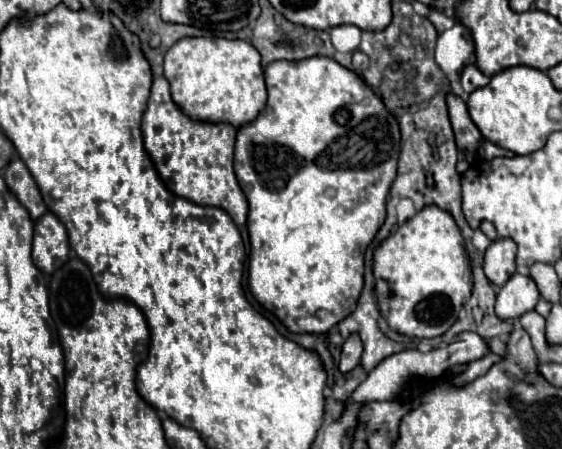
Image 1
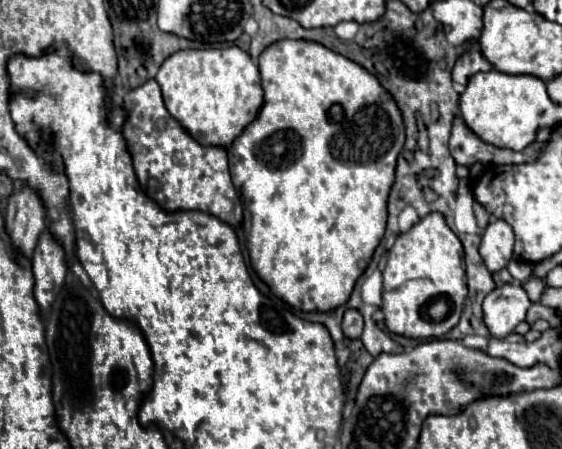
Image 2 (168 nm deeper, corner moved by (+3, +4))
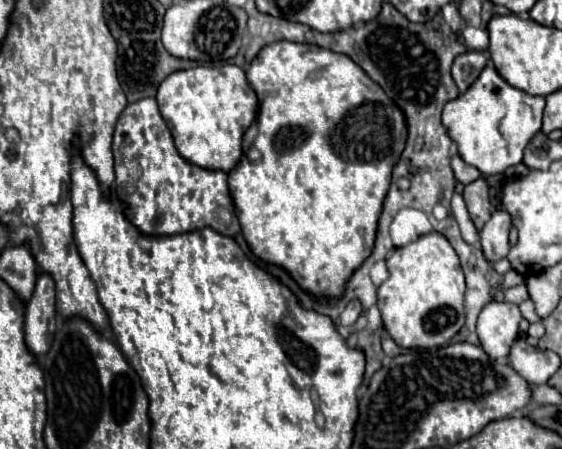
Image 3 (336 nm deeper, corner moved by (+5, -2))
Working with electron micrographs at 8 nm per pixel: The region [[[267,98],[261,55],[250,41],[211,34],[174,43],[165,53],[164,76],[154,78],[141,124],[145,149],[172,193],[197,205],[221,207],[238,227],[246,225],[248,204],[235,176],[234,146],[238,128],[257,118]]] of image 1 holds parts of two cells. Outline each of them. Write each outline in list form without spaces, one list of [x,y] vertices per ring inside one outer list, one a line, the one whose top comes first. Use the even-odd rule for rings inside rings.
[[[213,34],[208,37],[183,37],[165,53],[164,76],[169,81],[173,101],[183,113],[196,121],[227,122],[239,128],[257,118],[268,98],[261,55],[250,41],[243,38],[226,39]]]
[[[165,76],[154,78],[141,124],[145,149],[172,193],[197,205],[221,207],[238,226],[247,223],[247,198],[234,170],[234,146],[238,128],[231,123],[196,121],[183,113],[171,98]]]

